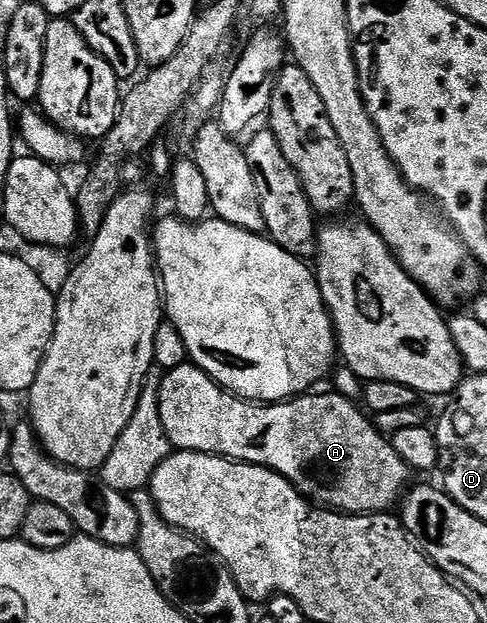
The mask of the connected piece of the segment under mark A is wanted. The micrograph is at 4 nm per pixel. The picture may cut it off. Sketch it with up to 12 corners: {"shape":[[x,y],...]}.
{"shape":[[187,362],[159,388],[175,449],[259,464],[378,514],[394,445],[337,394],[263,404]]}

